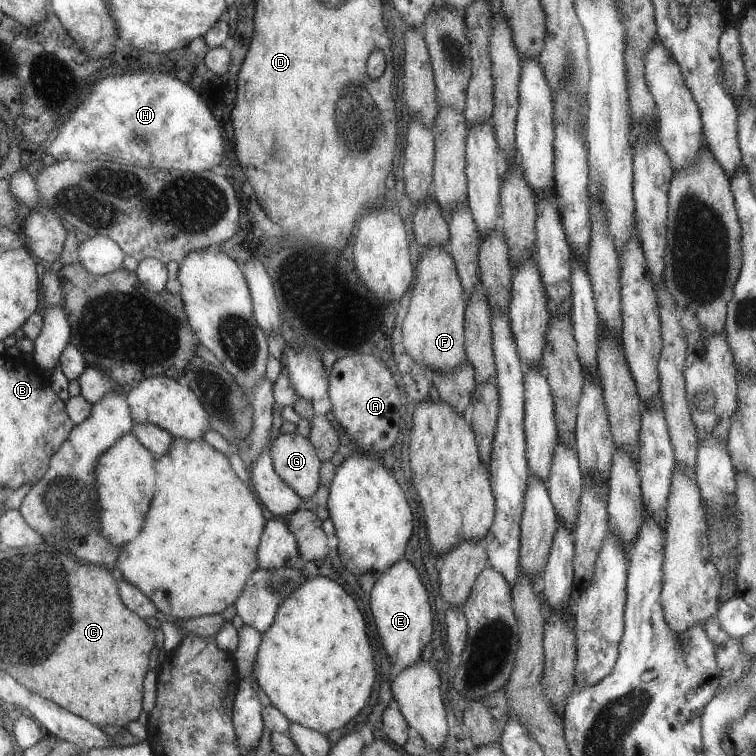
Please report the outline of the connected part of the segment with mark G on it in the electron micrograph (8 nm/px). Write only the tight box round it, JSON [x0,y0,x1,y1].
[268,433,319,498]

